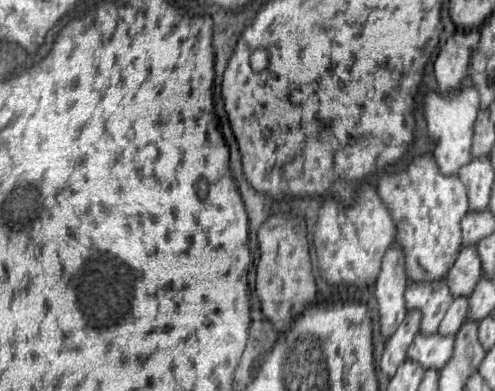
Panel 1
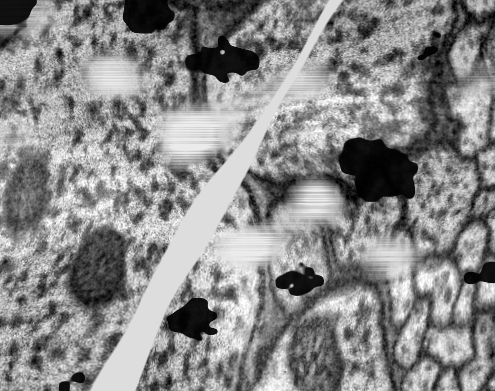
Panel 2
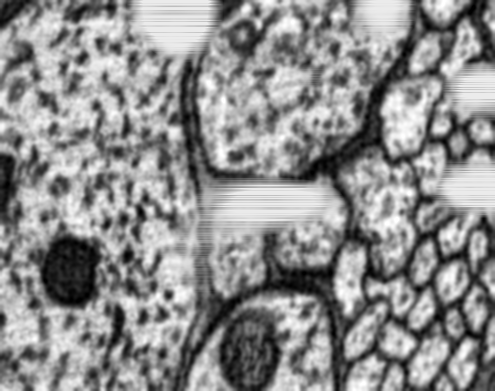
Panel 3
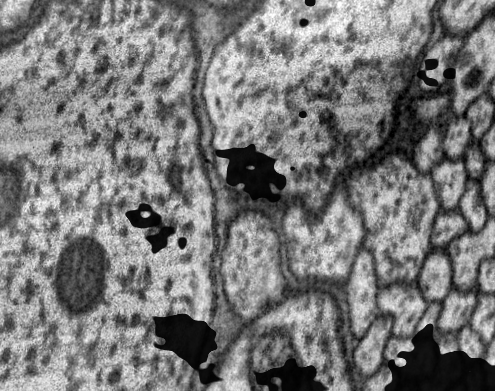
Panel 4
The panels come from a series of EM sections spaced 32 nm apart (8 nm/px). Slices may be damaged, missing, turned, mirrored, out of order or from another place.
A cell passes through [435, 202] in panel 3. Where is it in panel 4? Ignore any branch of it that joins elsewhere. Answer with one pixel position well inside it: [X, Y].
[450, 225]

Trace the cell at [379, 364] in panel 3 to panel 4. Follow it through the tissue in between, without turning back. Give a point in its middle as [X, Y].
[378, 390]

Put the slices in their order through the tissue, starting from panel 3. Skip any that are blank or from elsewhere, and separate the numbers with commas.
3, 1, 2, 4

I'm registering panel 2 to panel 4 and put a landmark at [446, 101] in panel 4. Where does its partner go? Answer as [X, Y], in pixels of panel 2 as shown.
[484, 91]

